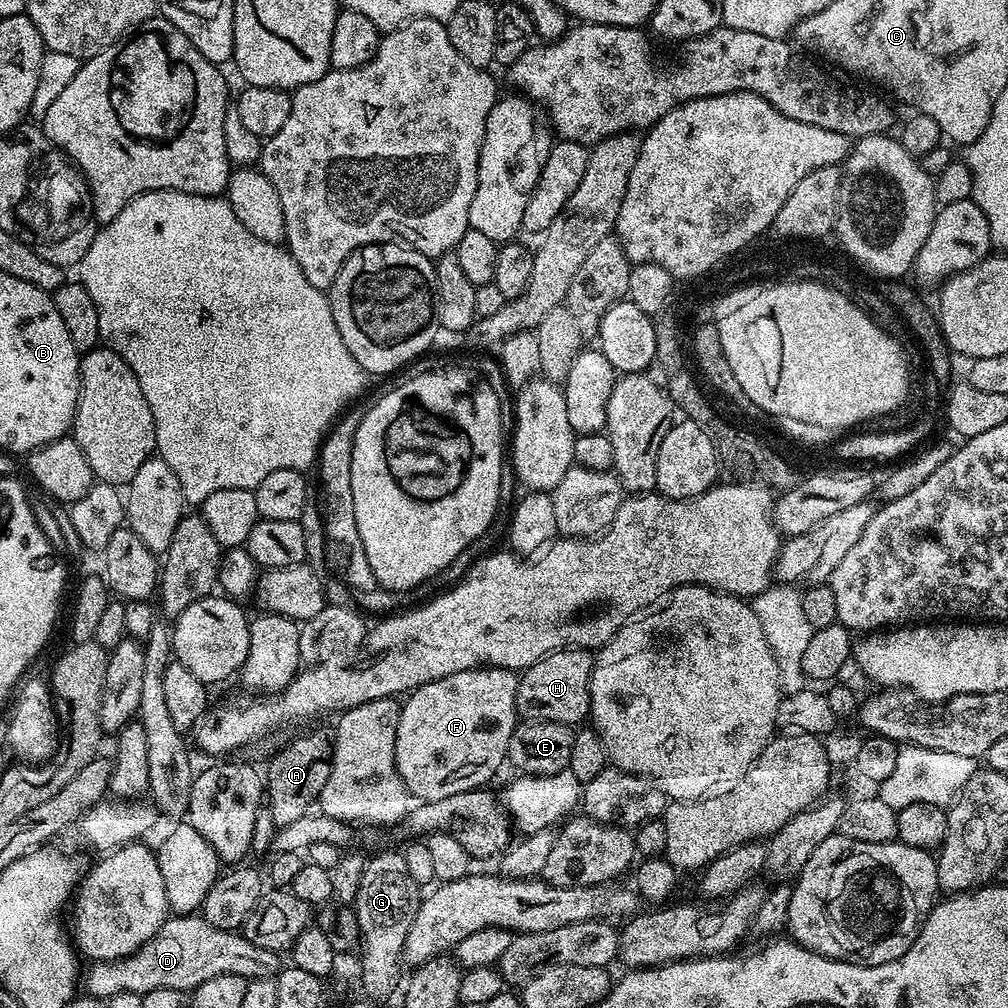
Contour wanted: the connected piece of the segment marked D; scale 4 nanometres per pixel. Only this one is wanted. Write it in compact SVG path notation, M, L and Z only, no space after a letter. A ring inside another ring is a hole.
M169 915L164 925L137 952L117 960L98 960L87 965L82 976L82 988L89 996L105 1002L114 994L138 994L145 996L150 990L178 990L191 993L193 988L210 982L222 974L243 976L245 980L257 980L260 976L275 977L282 967L281 957L262 946L254 946L239 931L227 932L210 926L203 915Z

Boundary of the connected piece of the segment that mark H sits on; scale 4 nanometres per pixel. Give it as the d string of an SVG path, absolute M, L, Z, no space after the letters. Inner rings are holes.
M561 648L559 652L552 652L523 669L518 676L520 685L516 691L517 713L525 721L545 720L569 726L587 721L592 707L590 678L593 659L591 651L582 648Z

